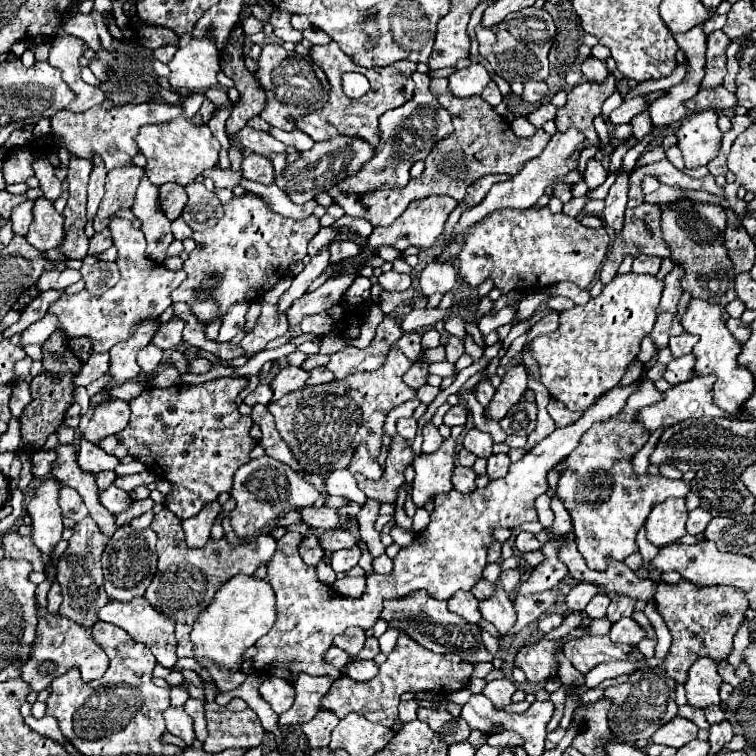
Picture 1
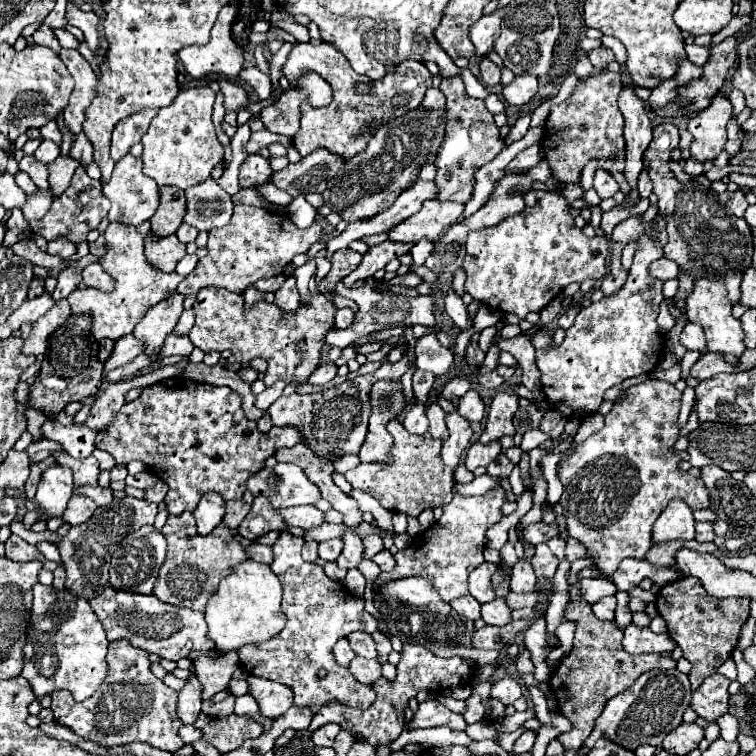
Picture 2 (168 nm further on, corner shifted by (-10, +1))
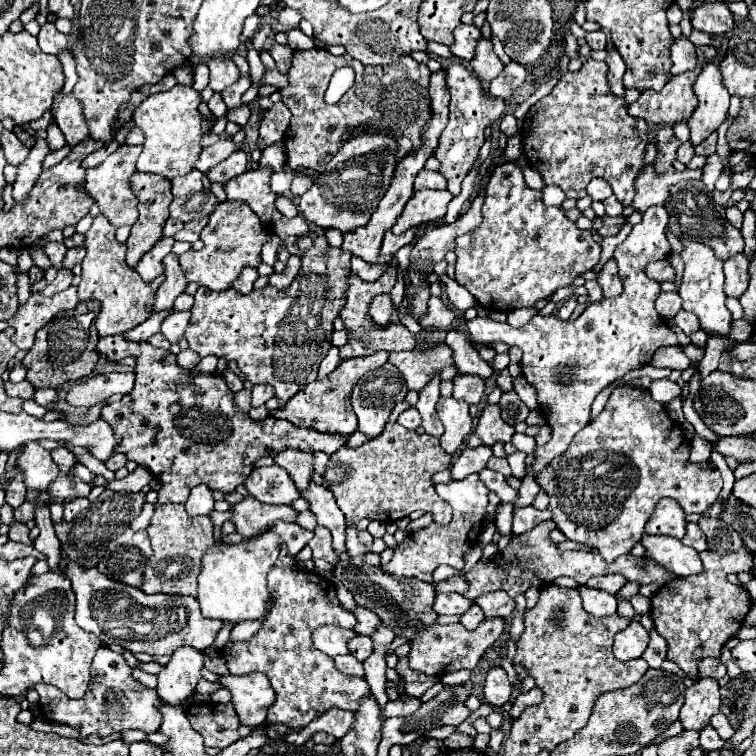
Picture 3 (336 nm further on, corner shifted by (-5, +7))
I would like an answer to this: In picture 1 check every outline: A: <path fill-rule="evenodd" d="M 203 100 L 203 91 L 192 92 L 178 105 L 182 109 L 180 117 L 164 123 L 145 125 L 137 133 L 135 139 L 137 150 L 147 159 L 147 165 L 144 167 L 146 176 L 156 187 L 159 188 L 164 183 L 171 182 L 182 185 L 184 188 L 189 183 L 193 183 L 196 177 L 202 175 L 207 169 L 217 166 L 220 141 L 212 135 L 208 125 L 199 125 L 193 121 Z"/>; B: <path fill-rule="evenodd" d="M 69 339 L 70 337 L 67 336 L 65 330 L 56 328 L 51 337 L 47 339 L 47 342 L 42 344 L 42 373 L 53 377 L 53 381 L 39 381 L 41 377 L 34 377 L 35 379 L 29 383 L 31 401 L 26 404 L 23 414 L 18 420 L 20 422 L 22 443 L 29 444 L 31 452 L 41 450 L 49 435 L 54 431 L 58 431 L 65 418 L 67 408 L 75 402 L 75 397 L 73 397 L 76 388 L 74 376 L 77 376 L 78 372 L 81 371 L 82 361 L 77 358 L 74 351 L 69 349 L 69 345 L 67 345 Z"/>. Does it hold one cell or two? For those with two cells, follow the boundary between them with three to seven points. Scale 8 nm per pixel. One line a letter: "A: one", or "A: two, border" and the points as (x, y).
A: one
B: one

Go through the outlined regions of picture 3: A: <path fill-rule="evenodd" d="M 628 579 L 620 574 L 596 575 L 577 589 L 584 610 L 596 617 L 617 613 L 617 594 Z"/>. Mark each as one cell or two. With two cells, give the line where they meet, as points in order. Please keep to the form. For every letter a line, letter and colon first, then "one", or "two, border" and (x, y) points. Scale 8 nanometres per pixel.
A: two, border (584, 585), (602, 589), (616, 596)

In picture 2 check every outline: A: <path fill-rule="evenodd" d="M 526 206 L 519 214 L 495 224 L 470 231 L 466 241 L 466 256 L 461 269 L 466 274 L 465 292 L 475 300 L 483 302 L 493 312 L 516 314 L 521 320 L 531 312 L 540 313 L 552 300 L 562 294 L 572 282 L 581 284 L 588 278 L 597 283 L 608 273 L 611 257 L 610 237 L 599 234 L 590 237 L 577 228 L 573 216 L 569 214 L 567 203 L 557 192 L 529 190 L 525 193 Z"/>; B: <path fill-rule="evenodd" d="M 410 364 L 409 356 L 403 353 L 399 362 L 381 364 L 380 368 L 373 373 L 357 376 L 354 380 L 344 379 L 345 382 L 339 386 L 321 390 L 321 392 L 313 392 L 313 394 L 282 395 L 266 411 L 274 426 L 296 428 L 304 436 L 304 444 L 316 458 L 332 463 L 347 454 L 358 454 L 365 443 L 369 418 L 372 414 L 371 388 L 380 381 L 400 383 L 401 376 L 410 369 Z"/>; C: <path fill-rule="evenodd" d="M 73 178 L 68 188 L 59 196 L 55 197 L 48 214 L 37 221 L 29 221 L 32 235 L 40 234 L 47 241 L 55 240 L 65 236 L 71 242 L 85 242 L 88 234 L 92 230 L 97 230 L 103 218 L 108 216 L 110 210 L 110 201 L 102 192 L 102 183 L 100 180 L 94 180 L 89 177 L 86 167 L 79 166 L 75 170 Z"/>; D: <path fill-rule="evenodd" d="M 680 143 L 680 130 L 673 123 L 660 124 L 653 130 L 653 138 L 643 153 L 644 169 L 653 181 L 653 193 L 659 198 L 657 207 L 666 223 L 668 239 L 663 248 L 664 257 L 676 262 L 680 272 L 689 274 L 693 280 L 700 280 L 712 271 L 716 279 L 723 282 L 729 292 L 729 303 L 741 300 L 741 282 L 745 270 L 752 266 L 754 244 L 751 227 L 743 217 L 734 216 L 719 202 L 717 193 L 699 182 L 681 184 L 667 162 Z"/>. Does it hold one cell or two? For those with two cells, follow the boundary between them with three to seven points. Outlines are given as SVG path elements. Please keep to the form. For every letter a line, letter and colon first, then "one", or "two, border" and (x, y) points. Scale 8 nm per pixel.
A: one
B: one
C: one
D: one

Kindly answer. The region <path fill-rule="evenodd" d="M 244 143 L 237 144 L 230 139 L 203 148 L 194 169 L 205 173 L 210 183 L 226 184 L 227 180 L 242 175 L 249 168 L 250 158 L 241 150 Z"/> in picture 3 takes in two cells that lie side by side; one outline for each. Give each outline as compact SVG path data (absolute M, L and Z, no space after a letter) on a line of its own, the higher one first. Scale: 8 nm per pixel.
M224 140L218 141L212 146L208 146L208 148L203 148L200 156L198 156L198 160L194 165L194 169L200 172L207 173L210 168L215 166L215 164L220 163L221 160L226 159L229 154L232 154L235 150L241 150L243 143L235 143L234 140Z
M235 150L226 159L215 164L205 174L208 176L210 183L226 184L227 180L232 180L234 177L240 176L247 171L249 159L249 156L242 150Z

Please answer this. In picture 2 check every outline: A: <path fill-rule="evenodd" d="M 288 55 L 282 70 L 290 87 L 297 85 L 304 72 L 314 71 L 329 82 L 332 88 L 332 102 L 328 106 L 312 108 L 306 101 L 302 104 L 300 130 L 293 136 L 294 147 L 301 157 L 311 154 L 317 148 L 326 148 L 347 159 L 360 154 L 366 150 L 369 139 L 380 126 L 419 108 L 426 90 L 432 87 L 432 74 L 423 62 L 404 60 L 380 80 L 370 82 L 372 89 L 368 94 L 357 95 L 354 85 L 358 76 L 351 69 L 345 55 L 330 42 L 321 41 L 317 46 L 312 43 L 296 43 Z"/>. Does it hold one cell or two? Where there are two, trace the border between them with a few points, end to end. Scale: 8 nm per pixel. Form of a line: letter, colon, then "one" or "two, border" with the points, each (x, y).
A: one

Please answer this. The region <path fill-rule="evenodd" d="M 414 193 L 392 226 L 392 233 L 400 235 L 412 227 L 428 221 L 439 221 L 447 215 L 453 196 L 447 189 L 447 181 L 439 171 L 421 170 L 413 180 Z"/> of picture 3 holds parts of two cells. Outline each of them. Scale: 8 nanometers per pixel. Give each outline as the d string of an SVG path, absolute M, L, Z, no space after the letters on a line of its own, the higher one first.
M425 167L415 176L413 187L414 191L423 189L446 190L447 181L439 171L432 171Z
M423 189L412 194L392 226L392 233L400 235L412 227L428 221L439 221L447 215L453 196L446 190Z

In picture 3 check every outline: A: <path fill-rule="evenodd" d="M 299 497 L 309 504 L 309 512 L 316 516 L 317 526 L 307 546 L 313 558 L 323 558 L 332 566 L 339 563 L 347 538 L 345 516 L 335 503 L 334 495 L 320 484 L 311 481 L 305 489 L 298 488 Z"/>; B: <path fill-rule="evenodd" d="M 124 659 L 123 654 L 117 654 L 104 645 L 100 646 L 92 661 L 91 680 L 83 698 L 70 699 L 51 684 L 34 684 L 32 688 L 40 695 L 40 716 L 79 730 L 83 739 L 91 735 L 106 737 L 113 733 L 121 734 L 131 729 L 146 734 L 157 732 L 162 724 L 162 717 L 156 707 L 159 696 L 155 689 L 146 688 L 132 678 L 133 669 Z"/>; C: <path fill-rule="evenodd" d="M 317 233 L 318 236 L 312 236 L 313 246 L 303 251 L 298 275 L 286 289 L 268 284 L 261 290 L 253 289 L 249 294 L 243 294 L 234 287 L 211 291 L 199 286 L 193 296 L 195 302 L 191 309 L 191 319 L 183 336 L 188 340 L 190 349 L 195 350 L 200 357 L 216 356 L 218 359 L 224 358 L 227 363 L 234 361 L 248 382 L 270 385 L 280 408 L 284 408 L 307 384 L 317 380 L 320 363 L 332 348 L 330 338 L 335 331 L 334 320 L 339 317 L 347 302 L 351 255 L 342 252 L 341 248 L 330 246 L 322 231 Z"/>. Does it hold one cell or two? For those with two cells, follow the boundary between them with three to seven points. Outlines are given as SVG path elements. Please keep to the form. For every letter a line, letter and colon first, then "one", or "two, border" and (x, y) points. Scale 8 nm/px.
A: two, border (317, 525), (324, 526), (330, 532), (333, 548), (338, 555)
B: one
C: one

